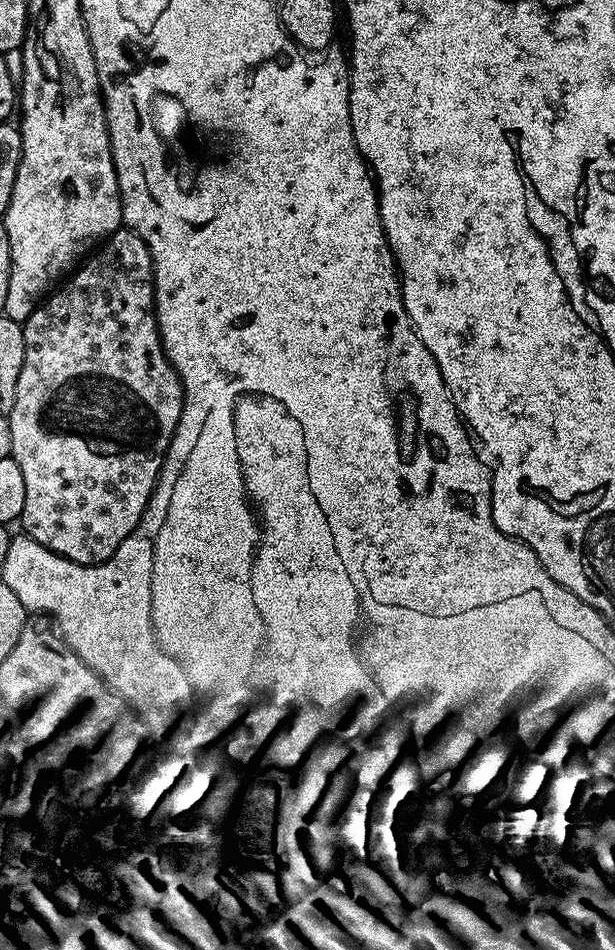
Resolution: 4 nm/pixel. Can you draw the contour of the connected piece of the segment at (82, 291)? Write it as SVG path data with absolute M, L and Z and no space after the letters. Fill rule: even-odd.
M121 226L103 241L60 287L32 311L28 320L23 321L26 354L22 358L22 374L18 374L14 406L6 413L12 443L11 457L21 467L25 483L25 504L22 506L18 524L24 527L21 528L23 535L46 546L46 550L58 554L65 562L100 564L109 560L114 550L118 550L120 543L136 529L148 501L151 500L153 492L157 491L156 477L160 475L166 457L173 447L172 439L177 439L178 436L176 427L184 409L184 387L180 384L180 375L164 355L164 344L160 341L160 326L156 323L156 288L152 284L150 244L144 236L134 234L126 226Z

